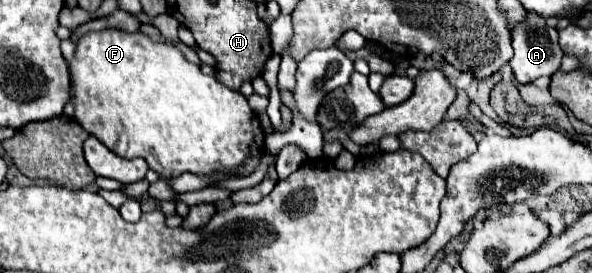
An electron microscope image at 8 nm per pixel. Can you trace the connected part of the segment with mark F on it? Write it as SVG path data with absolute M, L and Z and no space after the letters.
M100 30L100 32L88 32L84 34L78 44L76 44L76 52L74 52L74 60L70 62L70 74L72 74L72 90L74 90L74 106L76 106L76 114L74 118L78 120L78 124L92 136L96 136L102 144L106 144L114 154L122 156L122 158L144 158L148 162L148 166L160 174L160 178L174 178L174 176L180 176L184 172L192 172L192 174L198 174L198 176L212 176L216 172L220 174L232 174L236 170L240 170L244 166L244 162L250 158L250 156L256 156L256 154L262 154L264 152L264 132L262 132L262 126L260 126L260 120L258 116L250 110L248 106L248 100L236 92L236 90L230 90L226 88L224 84L220 84L214 76L206 76L200 72L200 68L196 64L190 64L184 54L170 46L170 44L160 44L160 42L152 42L146 34L142 32L134 32L134 34L128 34L128 32L122 32L122 30Z

